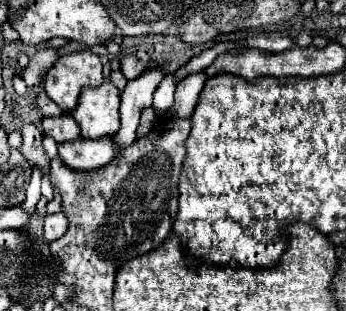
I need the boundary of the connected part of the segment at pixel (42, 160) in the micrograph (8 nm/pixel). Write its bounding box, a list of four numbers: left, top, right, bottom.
[19,123,49,175]

